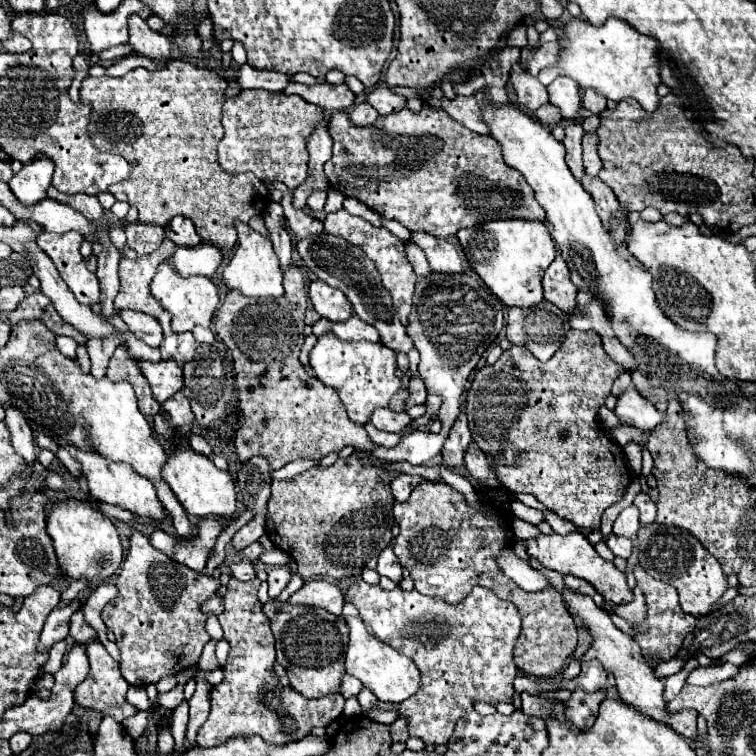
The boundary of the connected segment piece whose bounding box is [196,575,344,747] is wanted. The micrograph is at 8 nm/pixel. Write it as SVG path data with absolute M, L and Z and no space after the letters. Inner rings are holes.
M230 575L228 591L224 595L224 611L218 621L224 629L224 639L230 643L228 661L224 665L224 681L212 689L212 709L206 723L200 727L196 743L200 747L222 745L232 737L260 735L272 745L288 745L304 739L314 727L328 727L342 715L344 697L340 693L328 693L318 699L306 699L292 687L284 687L274 671L274 637L270 621L262 613L262 605L256 597L260 579L238 581Z

